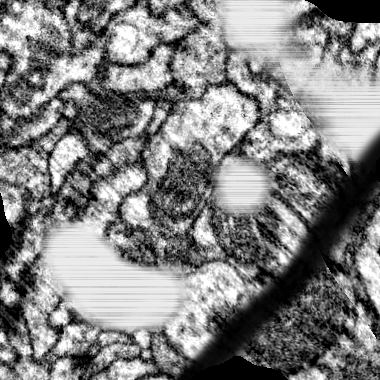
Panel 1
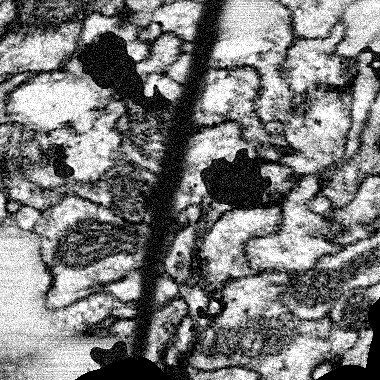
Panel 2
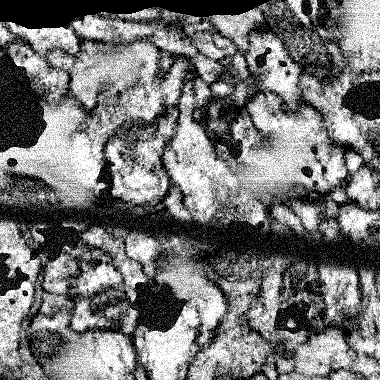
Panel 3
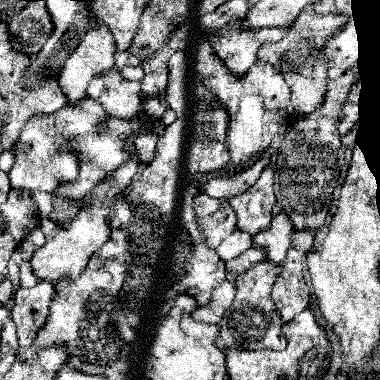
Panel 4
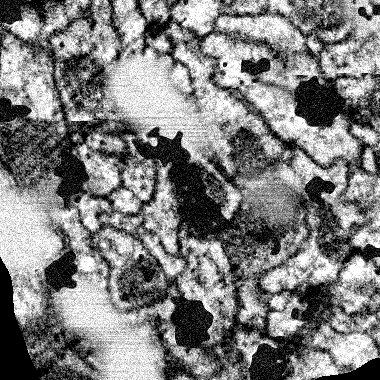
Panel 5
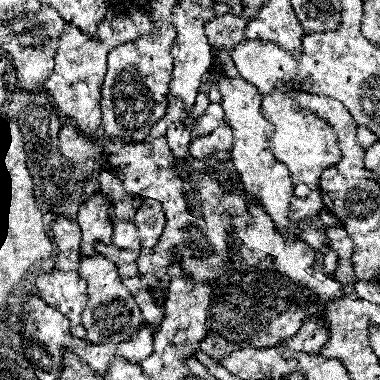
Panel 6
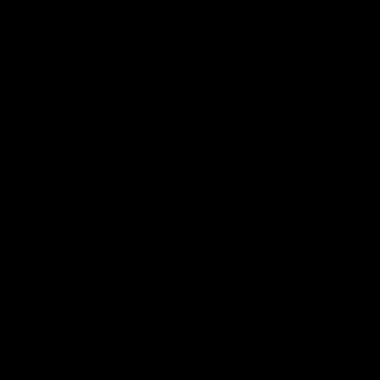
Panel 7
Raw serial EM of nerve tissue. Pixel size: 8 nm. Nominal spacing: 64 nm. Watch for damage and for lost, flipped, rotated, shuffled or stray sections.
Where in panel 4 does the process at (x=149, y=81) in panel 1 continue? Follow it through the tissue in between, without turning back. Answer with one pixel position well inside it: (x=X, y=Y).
(x=43, y=162)

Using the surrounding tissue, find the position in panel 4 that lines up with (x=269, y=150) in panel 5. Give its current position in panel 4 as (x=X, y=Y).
(x=126, y=237)

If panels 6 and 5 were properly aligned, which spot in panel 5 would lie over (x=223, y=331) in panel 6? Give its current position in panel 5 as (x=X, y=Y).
(x=243, y=255)

